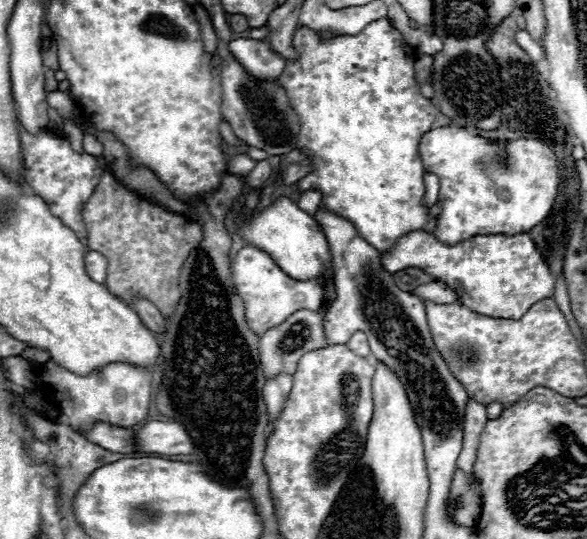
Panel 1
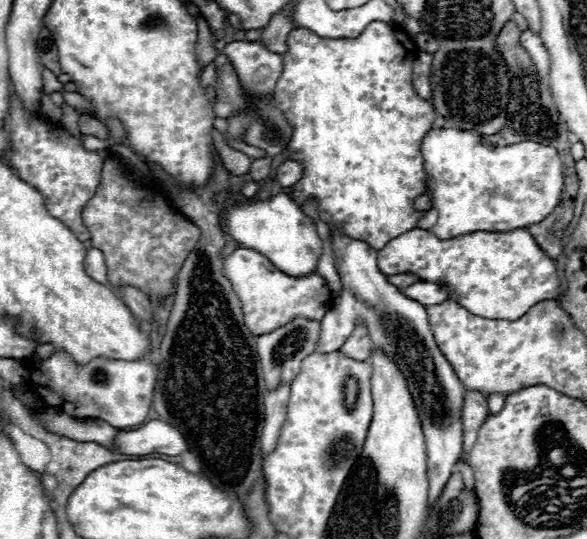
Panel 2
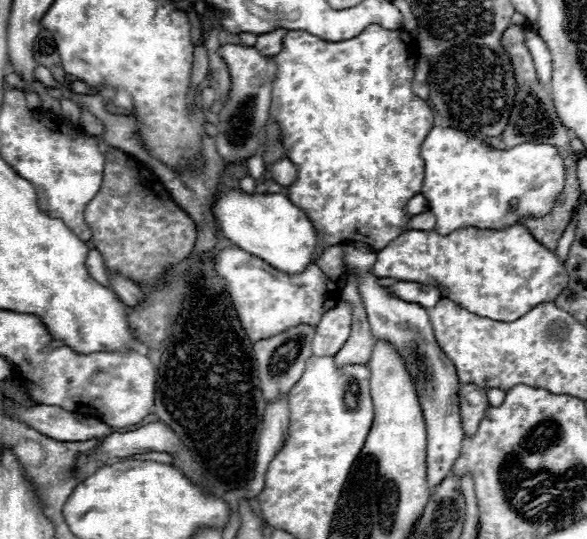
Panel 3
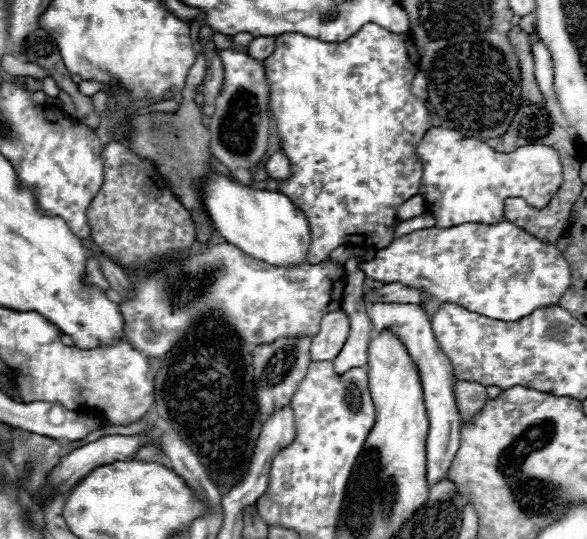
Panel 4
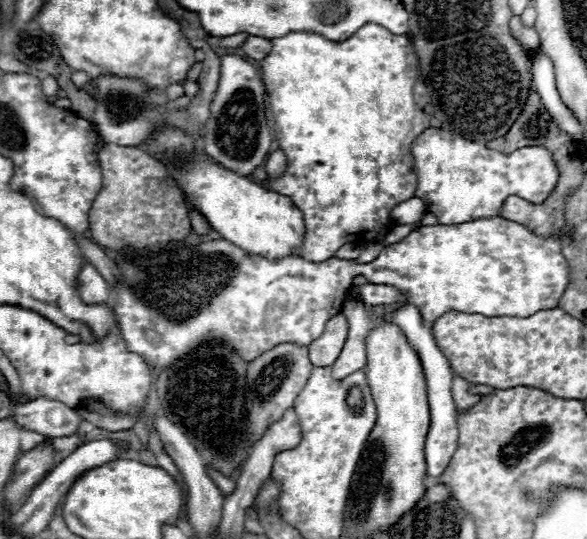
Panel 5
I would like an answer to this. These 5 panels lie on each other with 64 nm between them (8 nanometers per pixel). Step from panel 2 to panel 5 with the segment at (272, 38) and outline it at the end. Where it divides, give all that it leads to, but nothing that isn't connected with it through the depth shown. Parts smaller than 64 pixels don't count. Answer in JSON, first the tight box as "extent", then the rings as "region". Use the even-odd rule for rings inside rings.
{"extent":[240,36,270,60],"region":[[[248,36],[240,48],[242,48],[242,52],[244,52],[248,58],[252,58],[252,60],[262,60],[262,58],[266,58],[266,54],[270,52],[270,40],[260,38],[260,36]]]}

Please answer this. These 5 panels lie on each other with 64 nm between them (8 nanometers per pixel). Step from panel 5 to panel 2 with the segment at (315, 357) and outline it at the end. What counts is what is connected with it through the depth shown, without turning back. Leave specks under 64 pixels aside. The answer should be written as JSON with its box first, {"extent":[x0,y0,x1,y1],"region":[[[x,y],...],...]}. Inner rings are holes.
{"extent":[316,234,464,504],"region":[[[334,234],[332,236],[332,248],[336,254],[336,266],[338,272],[342,276],[342,292],[338,298],[334,298],[330,310],[326,312],[326,316],[320,322],[320,336],[318,336],[318,344],[316,344],[316,352],[326,354],[326,352],[336,352],[342,348],[342,344],[346,342],[346,338],[352,334],[356,322],[366,322],[370,338],[374,342],[374,348],[384,350],[390,358],[394,358],[394,362],[398,362],[398,368],[402,370],[408,388],[412,392],[418,416],[422,420],[422,428],[424,428],[424,436],[426,436],[427,451],[427,477],[430,480],[430,498],[428,502],[434,504],[438,494],[442,492],[442,488],[446,486],[450,474],[454,472],[454,466],[462,454],[462,394],[464,394],[464,386],[460,384],[458,376],[454,374],[450,362],[444,358],[444,354],[440,352],[438,344],[434,342],[430,324],[428,324],[428,316],[426,316],[426,308],[420,302],[414,302],[410,298],[406,298],[402,292],[398,292],[396,286],[392,286],[386,276],[378,270],[376,264],[376,252],[362,240],[352,240],[348,236],[340,236]]]}

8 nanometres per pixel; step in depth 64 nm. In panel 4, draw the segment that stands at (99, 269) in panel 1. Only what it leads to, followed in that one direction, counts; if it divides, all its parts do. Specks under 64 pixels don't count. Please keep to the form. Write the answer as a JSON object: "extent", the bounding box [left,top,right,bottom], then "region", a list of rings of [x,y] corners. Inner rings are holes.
{"extent":[84,258,110,290],"region":[[[88,258],[88,262],[86,262],[86,274],[84,274],[84,282],[86,284],[90,284],[90,286],[98,286],[100,290],[108,290],[110,286],[108,286],[108,282],[106,282],[106,278],[102,276],[102,272],[98,270],[98,260],[96,258]]]}

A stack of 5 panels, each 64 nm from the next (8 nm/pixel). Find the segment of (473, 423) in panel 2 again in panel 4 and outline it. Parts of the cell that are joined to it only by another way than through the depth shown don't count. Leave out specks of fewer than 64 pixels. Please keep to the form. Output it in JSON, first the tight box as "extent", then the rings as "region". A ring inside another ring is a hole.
{"extent":[454,380,488,422],"region":[[[456,380],[454,394],[456,394],[456,402],[458,402],[458,408],[460,408],[464,422],[470,422],[470,418],[474,418],[474,414],[488,400],[486,388],[482,384],[470,384],[466,380]]]}

